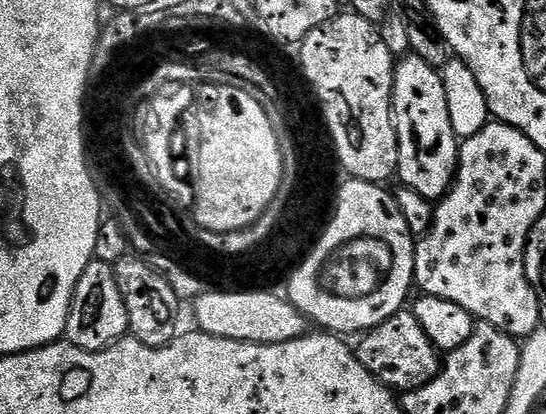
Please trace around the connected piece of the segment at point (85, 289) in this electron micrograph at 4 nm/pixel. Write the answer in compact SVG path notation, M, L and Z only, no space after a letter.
M88 263L74 289L68 310L66 339L83 351L104 351L129 334L126 301L122 301L122 293L118 293L118 281L112 269L113 264L110 263Z

